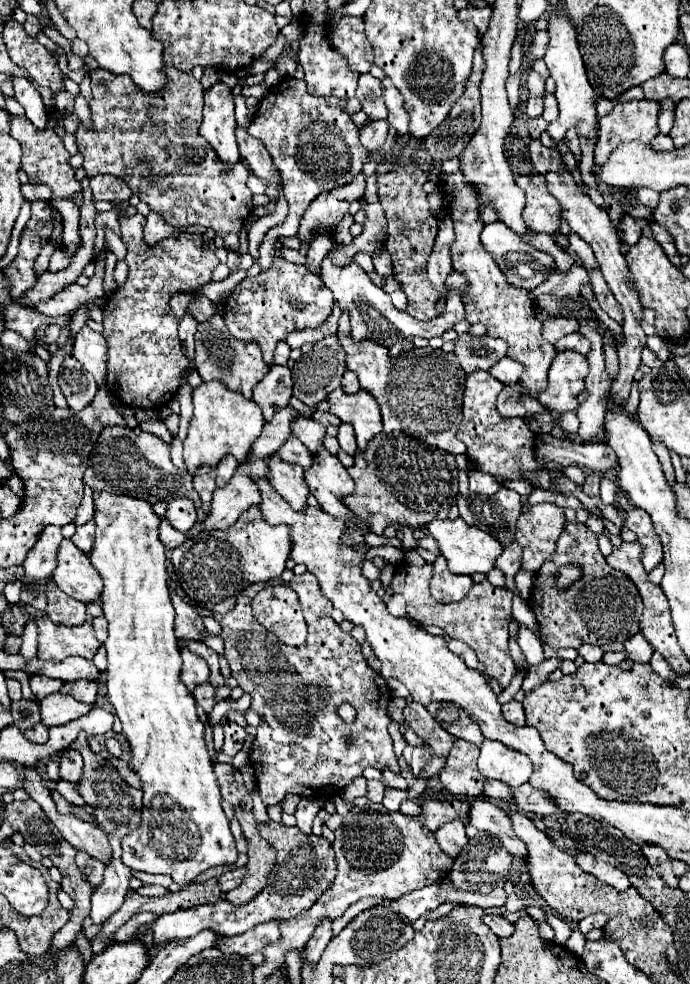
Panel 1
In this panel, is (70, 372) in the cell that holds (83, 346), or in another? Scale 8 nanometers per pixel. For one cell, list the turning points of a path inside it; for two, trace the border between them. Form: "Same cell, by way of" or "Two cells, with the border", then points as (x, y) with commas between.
Two cells, with the border (72, 355), (81, 364), (81, 367), (84, 367), (85, 371), (88, 371), (89, 375), (93, 376), (93, 379), (96, 381), (96, 384), (99, 387)

